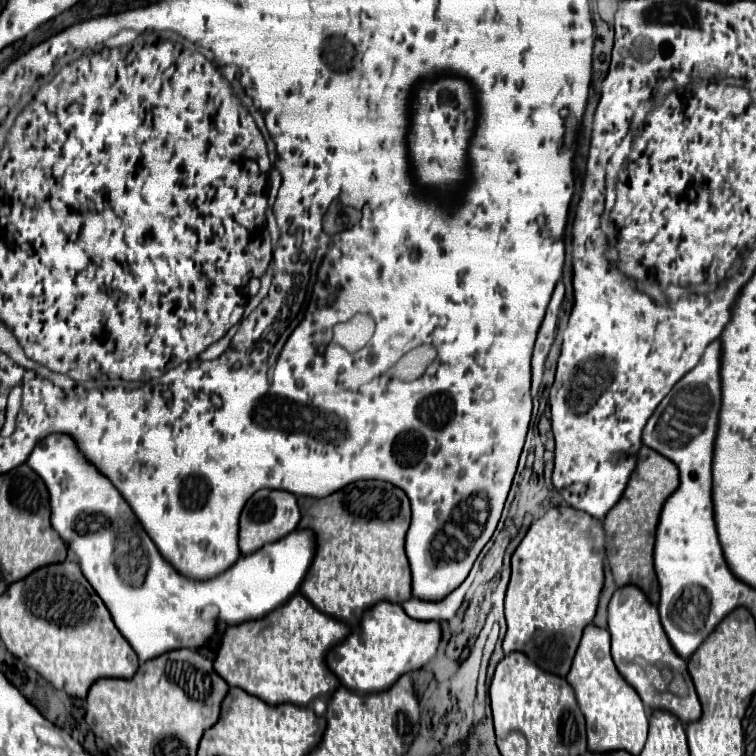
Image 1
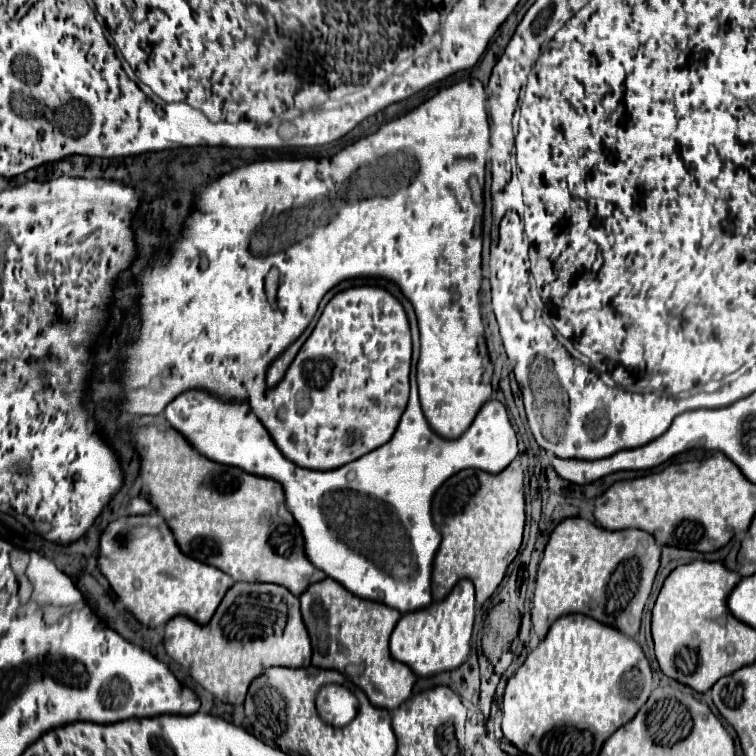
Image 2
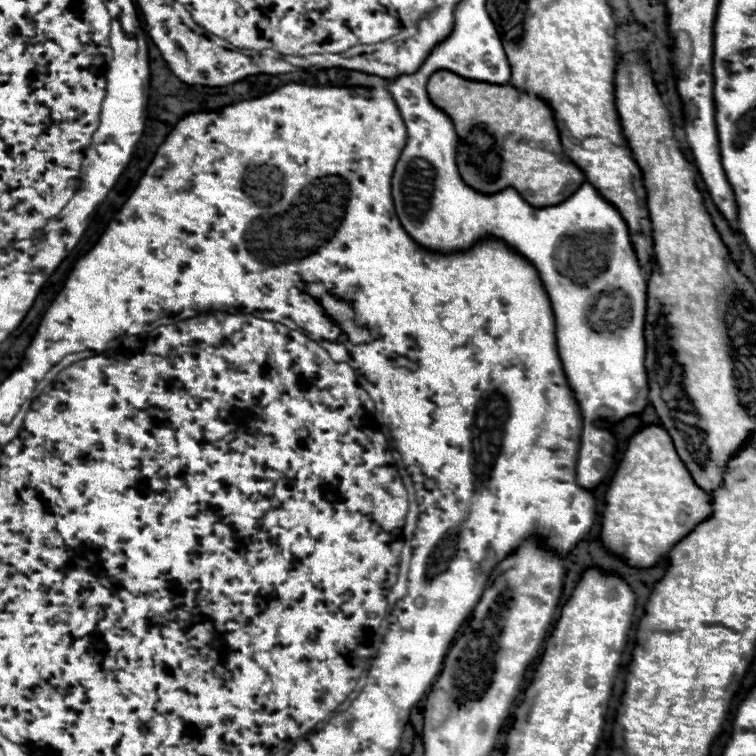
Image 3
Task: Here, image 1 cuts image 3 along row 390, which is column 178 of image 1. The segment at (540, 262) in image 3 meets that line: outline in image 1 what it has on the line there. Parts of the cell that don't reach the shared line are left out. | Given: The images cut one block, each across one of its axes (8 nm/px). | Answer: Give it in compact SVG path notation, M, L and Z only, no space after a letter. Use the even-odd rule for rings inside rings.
M64 434L46 436L42 442L36 444L34 452L28 458L28 466L44 480L50 492L52 528L76 554L82 574L88 578L90 586L98 592L98 596L110 610L116 628L120 630L120 634L126 636L128 644L134 648L140 662L152 660L176 648L200 648L214 634L216 618L224 620L226 624L242 624L266 616L274 608L282 606L298 590L308 570L308 564L312 562L314 556L314 534L310 530L294 530L286 538L266 544L254 554L240 556L238 562L220 576L206 582L194 582L190 578L180 576L168 562L164 562L158 548L154 546L152 540L148 540L148 534L144 532L142 524L138 522L126 500L120 496L120 492L112 486L112 482L106 476L102 476L92 464L84 460L84 456L78 452L70 436ZM208 606L216 606L218 610L216 618L212 618L210 614L206 614L208 618L204 616Z

